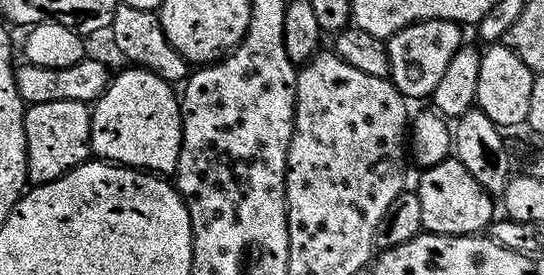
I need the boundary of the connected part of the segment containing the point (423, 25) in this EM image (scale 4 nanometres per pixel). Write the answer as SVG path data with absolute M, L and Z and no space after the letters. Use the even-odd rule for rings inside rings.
M419 20L388 36L390 81L404 98L412 101L430 97L431 92L441 82L445 69L453 54L464 47L464 29L454 20ZM412 96L412 97L411 97Z

